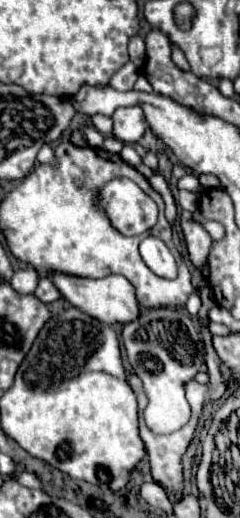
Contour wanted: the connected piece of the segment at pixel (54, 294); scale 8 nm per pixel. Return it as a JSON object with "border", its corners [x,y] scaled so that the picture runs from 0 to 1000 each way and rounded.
{"border":[[[171,537],[171,541],[163,541],[163,552],[154,552],[154,560],[146,560],[146,571],[154,571],[171,583],[204,587],[204,583],[229,583],[238,575],[254,575],[254,564],[229,556],[229,548],[221,548],[213,537]]]}

